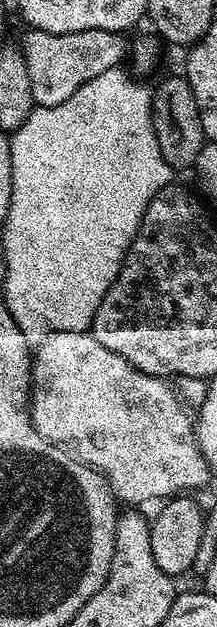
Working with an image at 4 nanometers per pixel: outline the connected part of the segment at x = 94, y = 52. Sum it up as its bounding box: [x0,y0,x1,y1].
[22,30,126,108]

